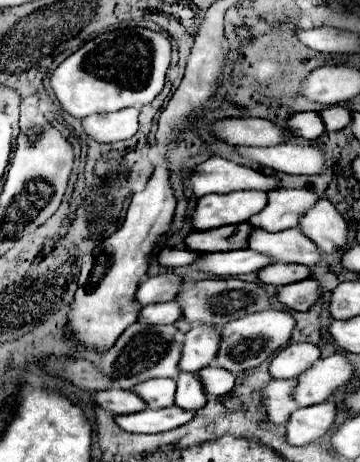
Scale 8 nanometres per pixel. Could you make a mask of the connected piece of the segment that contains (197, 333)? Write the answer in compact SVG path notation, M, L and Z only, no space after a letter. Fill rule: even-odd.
M211 324L193 326L183 340L183 356L179 362L179 370L183 372L199 372L201 368L209 366L221 344L221 334Z

